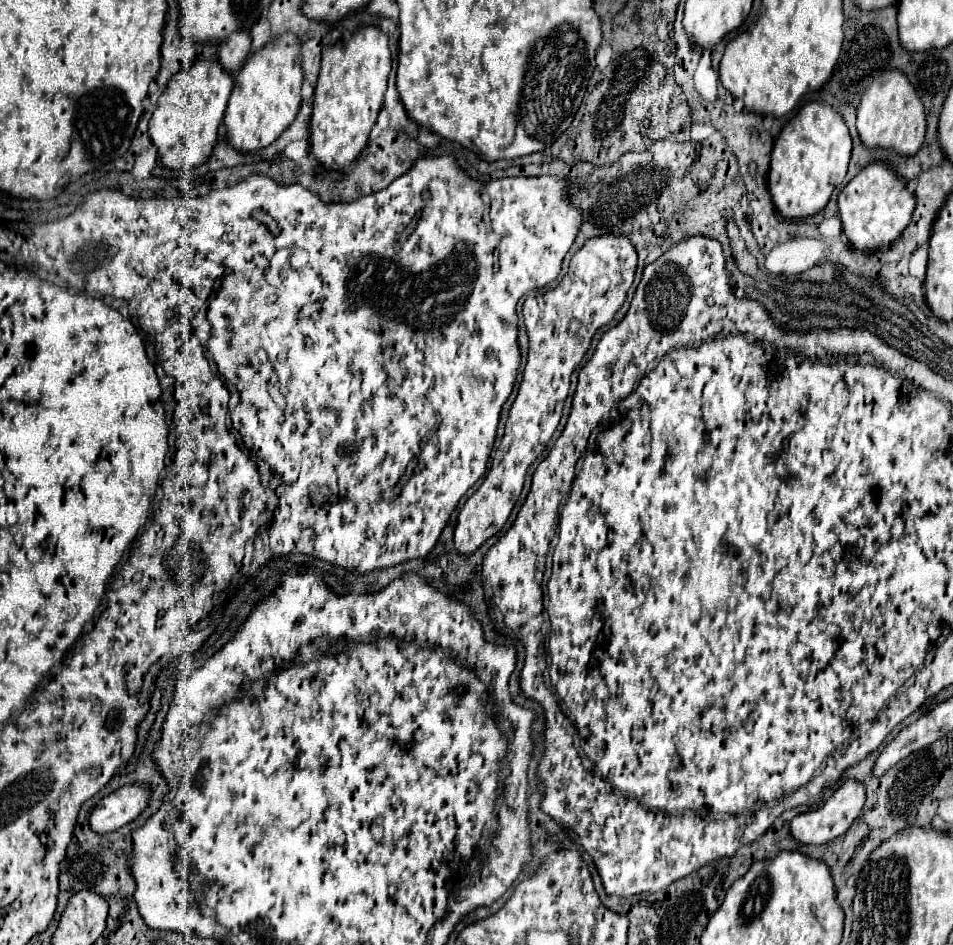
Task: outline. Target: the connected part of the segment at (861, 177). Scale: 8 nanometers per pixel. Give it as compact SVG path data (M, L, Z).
M883 162L865 166L839 194L839 218L843 222L843 234L847 236L849 244L855 250L877 250L885 244L895 242L901 236L901 232L907 228L907 224L911 222L913 208L915 208L915 196L907 190L905 182L901 182Z

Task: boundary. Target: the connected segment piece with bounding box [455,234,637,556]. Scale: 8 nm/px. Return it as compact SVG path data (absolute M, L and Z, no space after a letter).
M607 234L607 236L591 238L585 242L585 246L579 252L575 252L575 256L571 258L571 264L569 264L569 272L561 278L557 288L545 292L541 298L539 298L539 294L527 296L527 300L523 304L523 318L525 318L525 326L529 330L529 340L531 340L527 366L523 372L519 394L511 406L509 420L505 424L503 440L495 452L497 458L493 458L493 466L487 472L483 484L477 488L477 492L473 496L469 496L469 500L465 502L465 506L459 512L457 526L455 526L455 548L459 554L469 556L487 538L497 534L499 528L507 522L507 518L509 518L519 494L521 494L529 466L547 448L553 432L557 430L557 424L559 424L561 414L563 414L563 404L565 404L567 394L569 394L573 370L583 360L595 332L601 326L609 324L613 320L615 312L621 308L621 304L625 300L625 292L631 288L631 284L635 280L635 268L637 268L637 250L627 236Z

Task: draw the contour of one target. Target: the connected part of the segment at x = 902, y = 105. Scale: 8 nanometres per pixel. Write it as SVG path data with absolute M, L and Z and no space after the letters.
M883 72L869 84L857 108L857 132L867 148L893 150L899 156L917 154L925 140L925 112L915 88L903 72Z

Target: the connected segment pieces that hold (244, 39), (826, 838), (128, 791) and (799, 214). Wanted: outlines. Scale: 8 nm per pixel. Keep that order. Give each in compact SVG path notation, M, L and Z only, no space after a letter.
M247 30L233 32L225 42L219 44L219 64L227 72L235 74L243 66L243 60L251 54L251 36Z
M845 780L843 786L821 808L797 814L791 820L791 834L793 834L795 840L799 840L803 844L827 844L833 838L847 832L847 828L859 816L863 804L865 804L865 786L857 780Z
M141 784L121 786L109 796L101 798L89 814L89 828L97 834L113 832L135 820L149 802L149 790Z
M821 102L805 104L781 130L771 154L767 188L777 212L783 218L807 218L821 212L833 190L843 182L851 158L851 136L831 106Z

